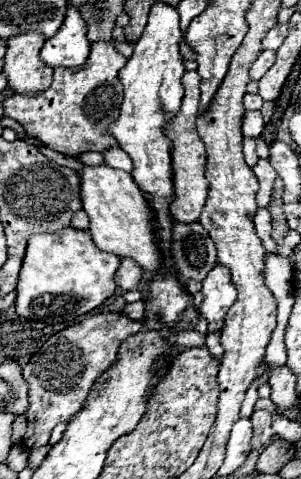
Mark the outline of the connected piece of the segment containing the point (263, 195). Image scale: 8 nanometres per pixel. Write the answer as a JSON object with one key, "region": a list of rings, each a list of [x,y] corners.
{"region":[[[258,160],[258,164],[254,166],[254,174],[260,182],[256,202],[258,202],[258,206],[268,206],[270,196],[272,196],[272,188],[274,188],[274,180],[276,180],[278,174],[276,174],[276,170],[272,168],[272,164],[268,160]]]}

